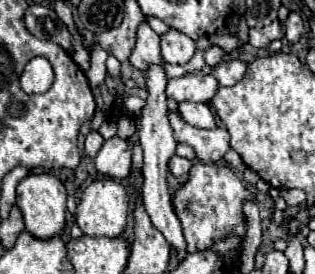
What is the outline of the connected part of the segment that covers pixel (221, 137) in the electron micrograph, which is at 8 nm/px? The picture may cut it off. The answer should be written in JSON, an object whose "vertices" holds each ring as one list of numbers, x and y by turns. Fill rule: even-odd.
{"vertices":[[169,111,169,121,177,143,187,143,195,149,201,163,217,163,229,149,229,133,225,127,199,129,183,121,175,111]]}

